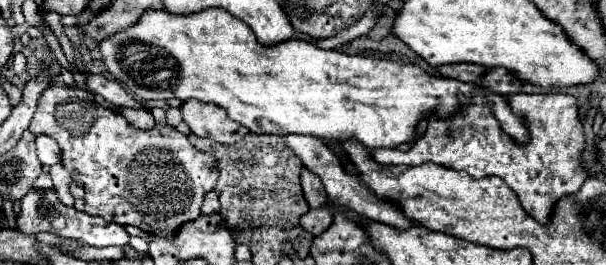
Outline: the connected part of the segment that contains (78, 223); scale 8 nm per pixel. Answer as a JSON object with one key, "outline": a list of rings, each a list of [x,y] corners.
{"outline":[[[33,188],[23,196],[21,212],[17,216],[17,230],[25,236],[35,236],[39,232],[51,232],[55,236],[75,238],[89,246],[99,246],[99,248],[101,246],[125,246],[129,242],[129,234],[125,232],[123,226],[113,224],[113,222],[109,224],[103,218],[89,216],[87,212],[77,212],[75,208],[61,204],[61,200],[53,188],[49,188],[49,190]]]}

